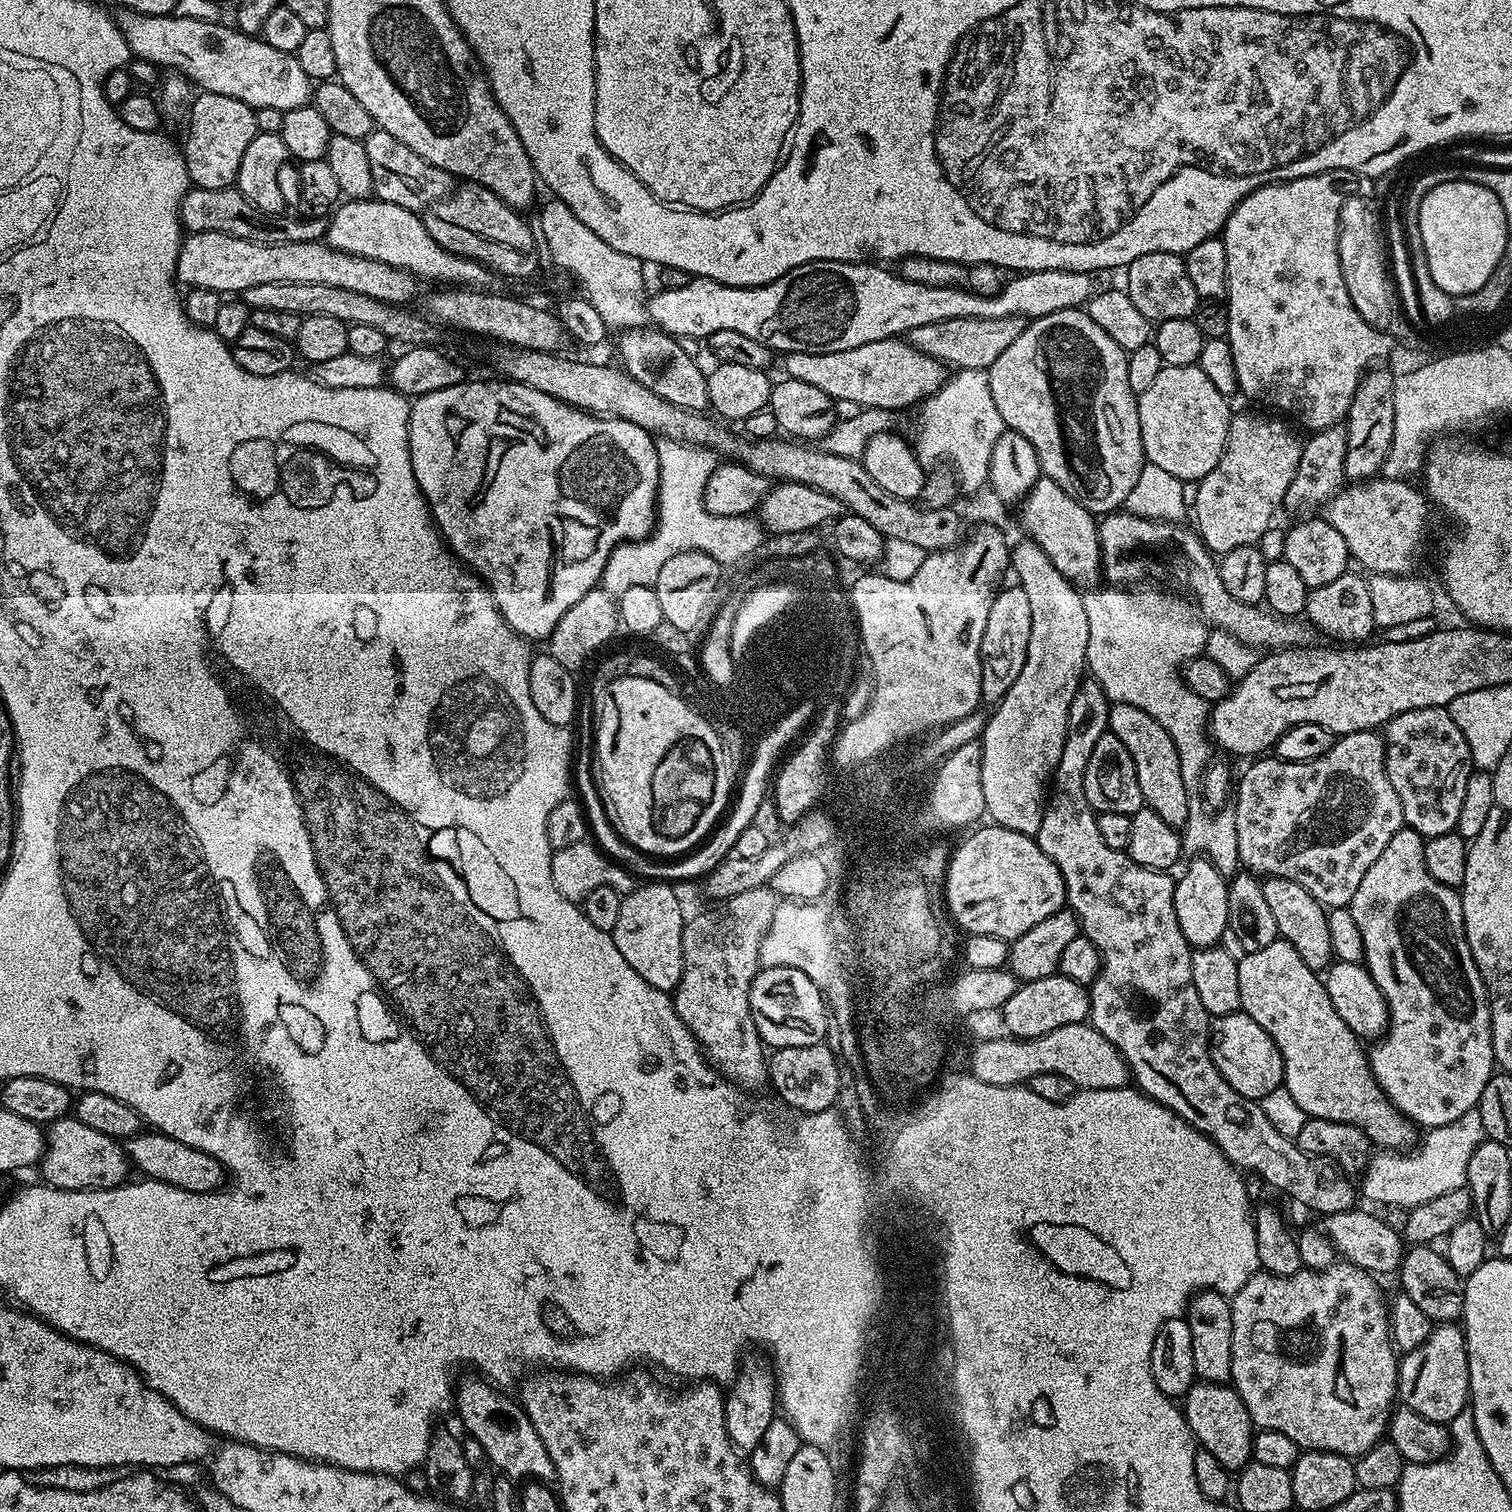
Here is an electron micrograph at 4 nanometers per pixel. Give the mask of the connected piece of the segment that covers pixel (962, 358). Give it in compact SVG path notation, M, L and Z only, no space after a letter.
M1007 316L1006 318L950 318L942 322L929 322L926 326L914 326L906 334L908 343L913 344L922 354L930 354L930 358L939 360L941 364L952 370L964 368L983 368L996 361L998 354L1022 334L1026 323L1023 316Z

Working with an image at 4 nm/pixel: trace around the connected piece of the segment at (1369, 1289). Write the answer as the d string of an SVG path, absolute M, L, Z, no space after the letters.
M1347 1262L1331 1264L1329 1268L1321 1272L1302 1270L1293 1276L1275 1276L1260 1270L1255 1276L1249 1278L1246 1286L1242 1286L1242 1290L1238 1290L1235 1296L1231 1297L1232 1378L1230 1384L1242 1398L1252 1423L1257 1429L1279 1430L1280 1433L1287 1434L1302 1450L1333 1452L1349 1458L1366 1454L1366 1450L1370 1450L1377 1442L1385 1439L1388 1430L1388 1417L1392 1415L1394 1405L1398 1400L1400 1365L1397 1349L1390 1339L1389 1305L1386 1303L1386 1296L1384 1300L1383 1294L1380 1293L1376 1280L1377 1277L1373 1273L1355 1268L1353 1264Z

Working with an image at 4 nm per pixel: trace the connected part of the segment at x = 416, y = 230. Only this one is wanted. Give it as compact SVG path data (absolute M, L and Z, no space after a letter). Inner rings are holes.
M373 198L341 203L328 220L326 243L334 250L342 250L346 254L374 262L386 262L386 266L406 268L411 276L421 281L441 280L444 286L467 286L472 290L484 290L494 280L493 272L486 265L438 246L438 242L430 238L430 230L426 230L423 219L417 213L385 200Z

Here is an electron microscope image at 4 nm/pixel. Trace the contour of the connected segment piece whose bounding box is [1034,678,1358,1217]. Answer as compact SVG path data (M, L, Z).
M1085 678L1080 681L1078 690L1074 694L1074 702L1070 702L1070 714L1066 718L1066 742L1062 746L1062 758L1058 758L1058 766L1050 781L1050 795L1046 800L1047 807L1044 809L1042 826L1038 826L1034 837L1037 846L1052 859L1054 866L1058 866L1058 870L1062 874L1062 878L1064 879L1064 898L1067 907L1076 915L1076 921L1080 923L1082 935L1090 938L1094 942L1096 949L1100 951L1100 973L1092 981L1088 994L1090 1023L1093 1028L1097 1028L1100 1031L1102 1038L1109 1040L1124 1055L1124 1060L1128 1064L1128 1071L1131 1079L1134 1081L1135 1087L1143 1095L1149 1096L1151 1100L1156 1100L1162 1106L1174 1110L1176 1116L1181 1116L1186 1123L1193 1124L1198 1131L1209 1136L1220 1147L1222 1154L1235 1168L1241 1169L1245 1173L1253 1172L1254 1175L1261 1176L1270 1187L1277 1188L1280 1192L1285 1192L1290 1199L1297 1200L1302 1207L1309 1208L1312 1212L1320 1212L1319 1215L1321 1217L1338 1212L1349 1212L1357 1203L1358 1188L1355 1183L1352 1185L1348 1181L1351 1179L1346 1175L1343 1168L1335 1160L1328 1159L1326 1156L1315 1156L1304 1152L1296 1144L1295 1139L1284 1137L1280 1134L1270 1124L1270 1119L1266 1118L1261 1105L1250 1098L1242 1098L1242 1094L1238 1094L1238 1090L1234 1090L1230 1086L1230 1082L1226 1082L1226 1078L1222 1078L1218 1066L1214 1066L1212 1049L1210 1047L1210 1017L1206 1006L1202 1006L1202 1002L1198 998L1198 990L1194 990L1194 978L1190 978L1190 962L1192 961L1194 949L1192 945L1186 942L1186 938L1182 934L1182 926L1178 926L1178 914L1174 914L1174 902L1172 899L1174 898L1174 890L1176 889L1176 880L1173 877L1168 877L1171 875L1167 871L1158 868L1147 868L1138 862L1134 862L1129 858L1127 851L1110 850L1110 846L1106 846L1102 842L1102 834L1098 834L1097 813L1088 805L1086 790L1084 789L1084 775L1086 774L1086 765L1090 763L1090 754L1094 751L1094 742L1098 742L1098 738L1102 738L1102 734L1108 731L1109 707L1110 701L1108 696L1102 690L1102 686L1098 681L1091 678Z

